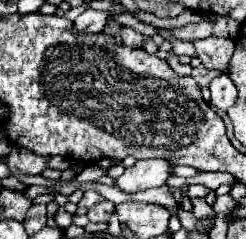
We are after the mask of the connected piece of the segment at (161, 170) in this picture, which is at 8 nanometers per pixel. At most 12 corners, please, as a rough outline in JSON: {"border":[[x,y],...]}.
{"border":[[138,160],[116,180],[124,192],[160,188],[170,160]]}

